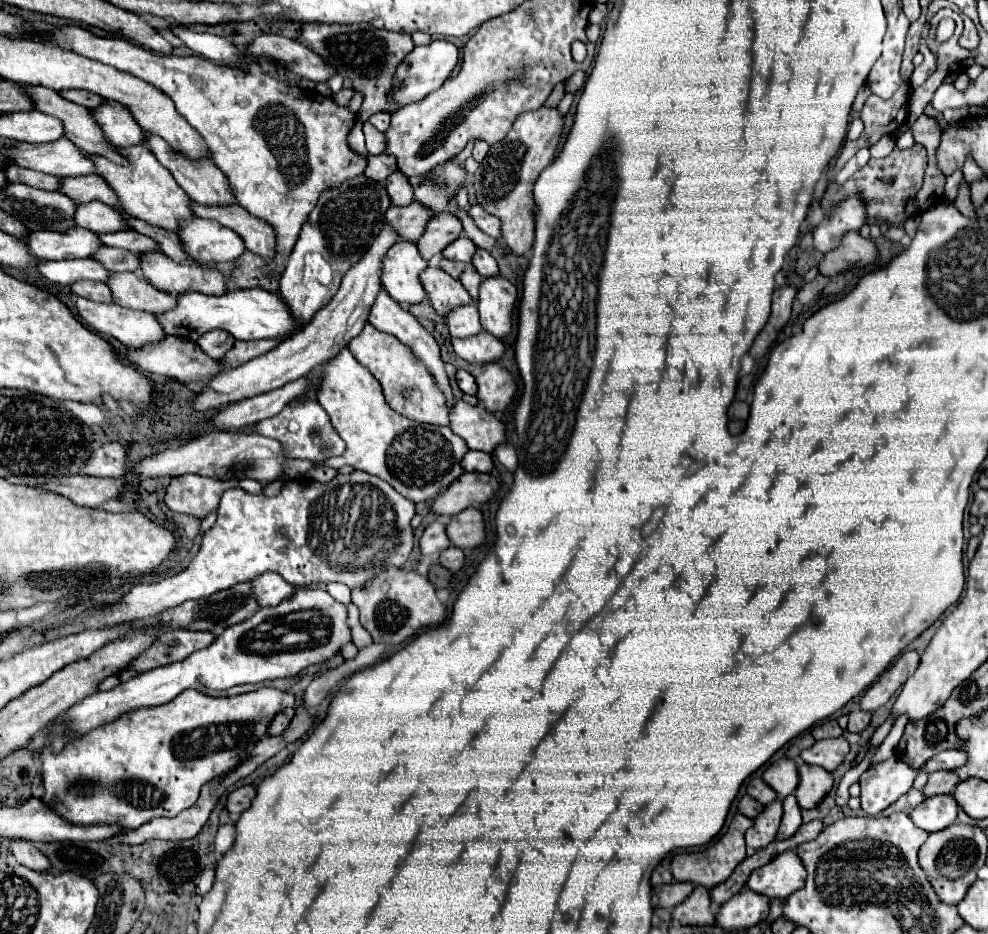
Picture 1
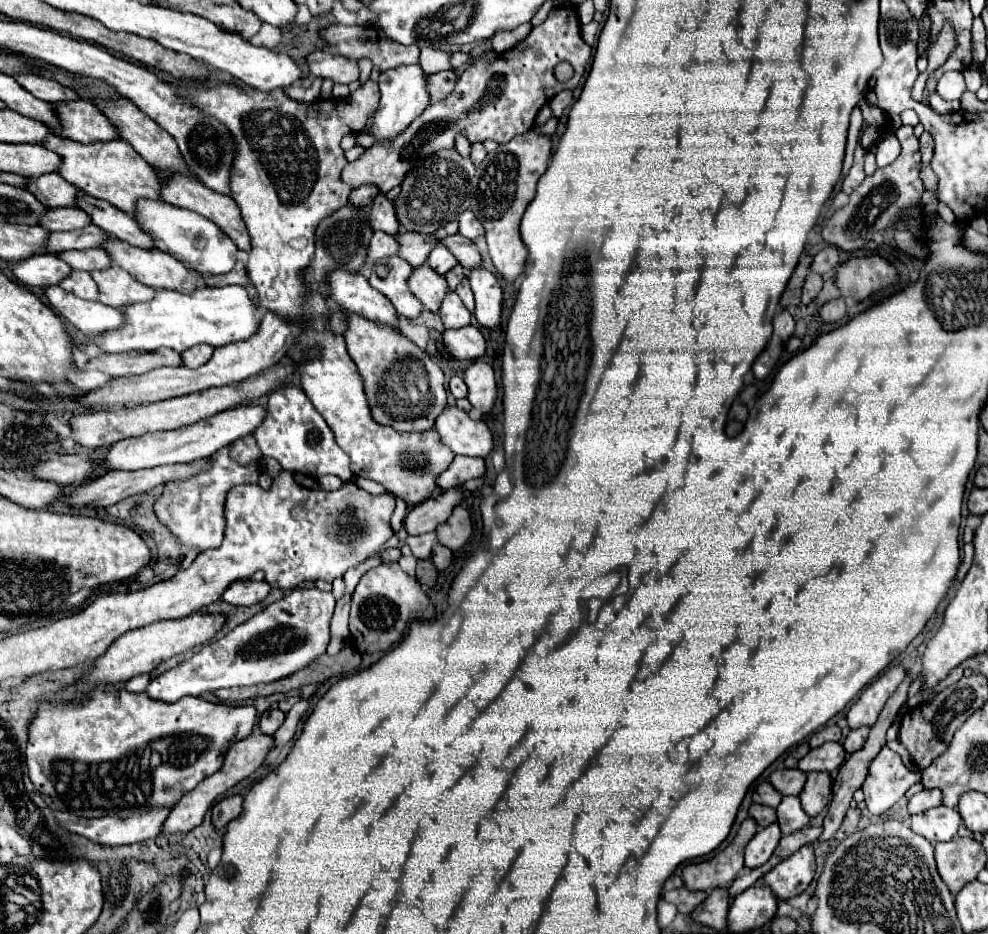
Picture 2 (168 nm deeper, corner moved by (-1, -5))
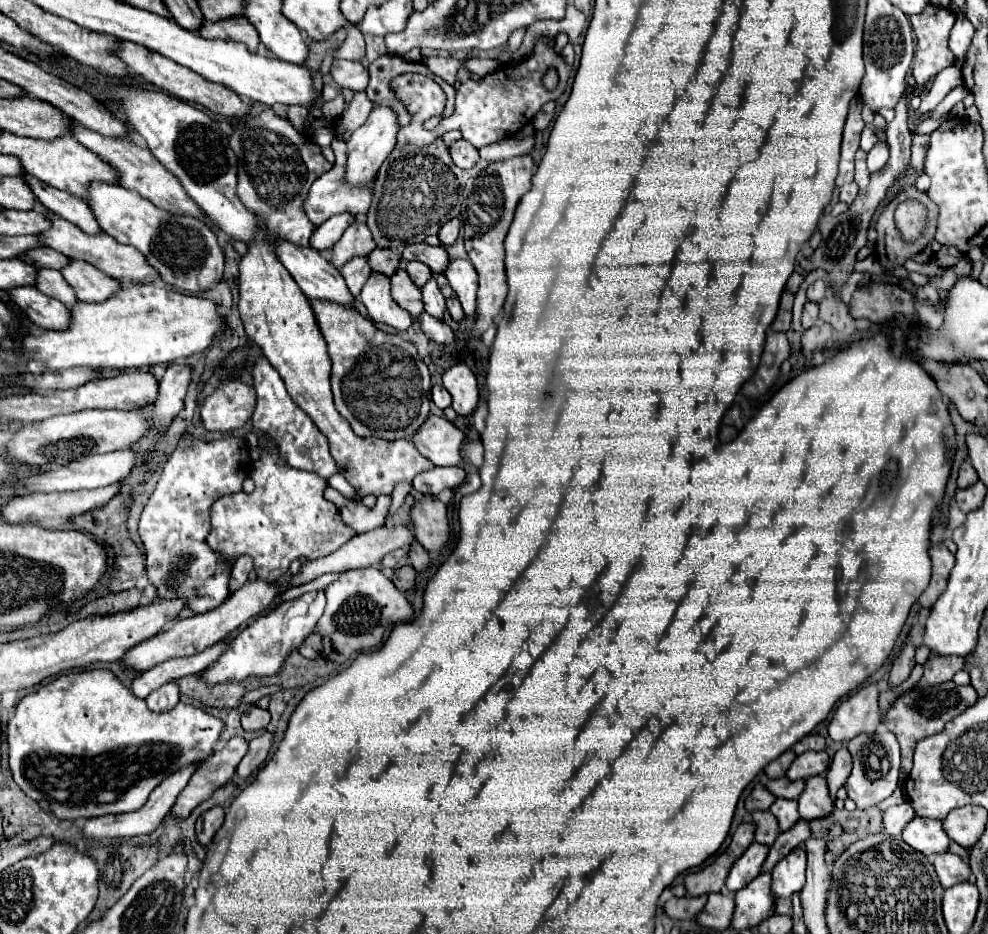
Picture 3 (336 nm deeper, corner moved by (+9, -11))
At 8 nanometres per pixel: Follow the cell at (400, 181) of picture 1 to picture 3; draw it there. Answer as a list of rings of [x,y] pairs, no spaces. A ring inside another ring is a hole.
[[[352,223],[342,239],[332,247],[332,265],[336,269],[340,269],[344,263],[348,263],[352,257],[358,255],[368,255],[376,245],[372,243],[372,233],[368,231],[368,227],[364,227],[364,223]]]

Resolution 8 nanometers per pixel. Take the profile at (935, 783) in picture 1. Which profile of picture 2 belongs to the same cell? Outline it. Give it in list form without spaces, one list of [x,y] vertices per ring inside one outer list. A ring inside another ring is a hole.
[[[924,789],[920,793],[916,793],[914,797],[910,797],[910,803],[908,803],[908,811],[914,815],[914,813],[922,813],[926,809],[932,809],[932,807],[938,807],[942,805],[942,791],[940,789]]]

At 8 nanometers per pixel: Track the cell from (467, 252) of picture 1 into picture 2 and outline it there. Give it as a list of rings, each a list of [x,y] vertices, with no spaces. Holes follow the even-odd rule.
[[[438,243],[434,247],[434,251],[430,253],[430,257],[428,257],[428,263],[430,263],[430,267],[434,271],[438,271],[440,275],[444,275],[446,271],[450,271],[450,269],[454,269],[458,265],[458,259],[450,253],[450,249],[446,249],[446,245]]]

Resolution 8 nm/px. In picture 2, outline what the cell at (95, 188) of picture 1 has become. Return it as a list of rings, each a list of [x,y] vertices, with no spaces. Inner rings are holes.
[[[48,173],[42,177],[30,179],[28,191],[32,191],[38,201],[42,201],[46,207],[74,207],[78,193],[82,193],[76,185],[68,183],[58,173]]]

